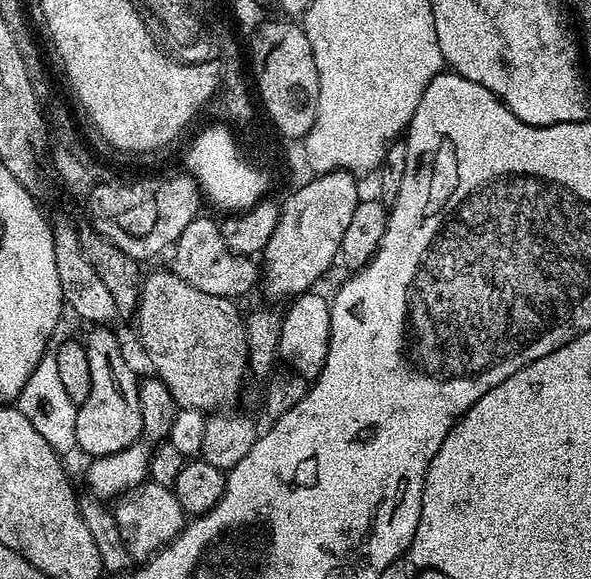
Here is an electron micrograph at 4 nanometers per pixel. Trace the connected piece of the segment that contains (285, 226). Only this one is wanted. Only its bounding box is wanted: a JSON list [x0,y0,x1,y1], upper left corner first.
[262,170,362,301]

